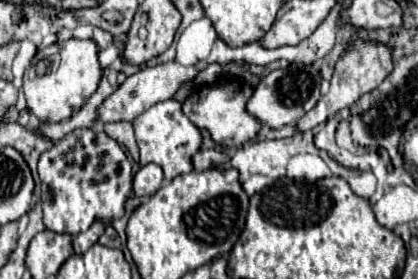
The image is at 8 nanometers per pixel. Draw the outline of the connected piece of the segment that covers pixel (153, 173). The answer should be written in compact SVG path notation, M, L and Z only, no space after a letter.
M146 164L134 176L134 194L140 198L148 198L162 186L162 180L162 168L158 164Z

